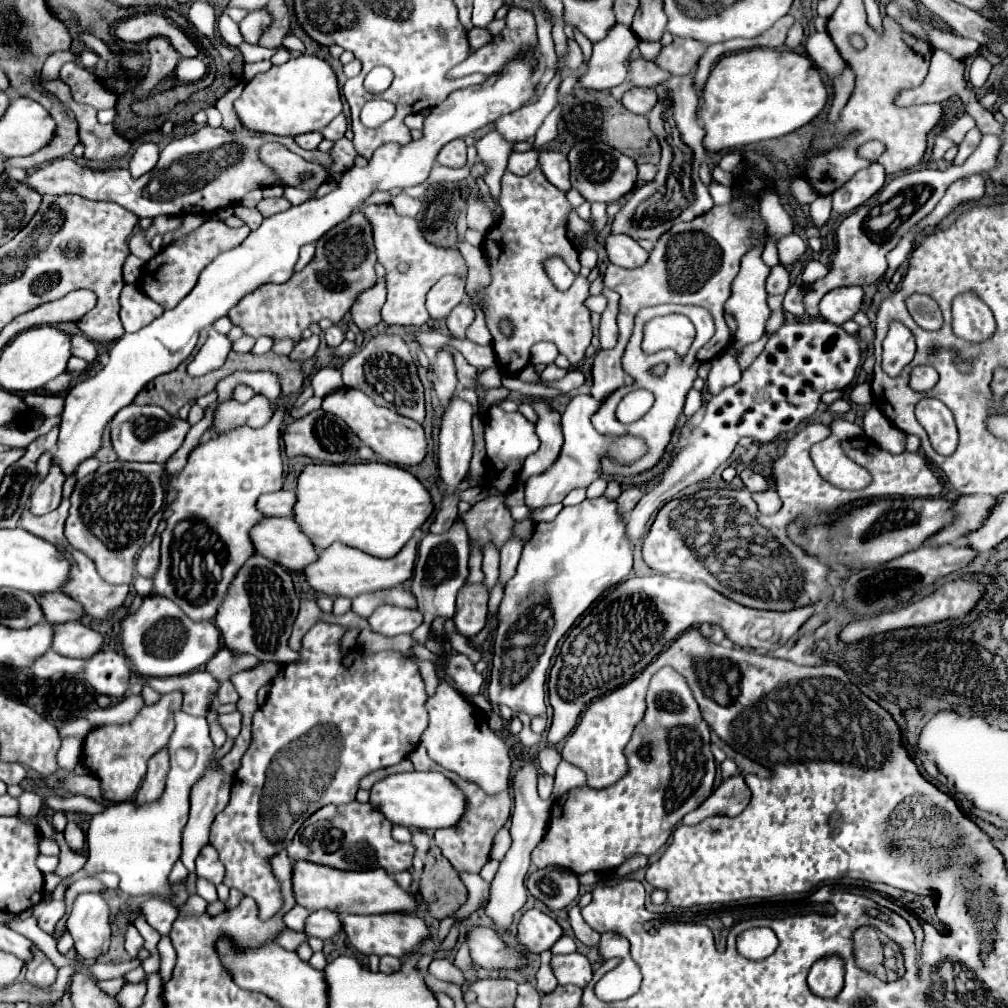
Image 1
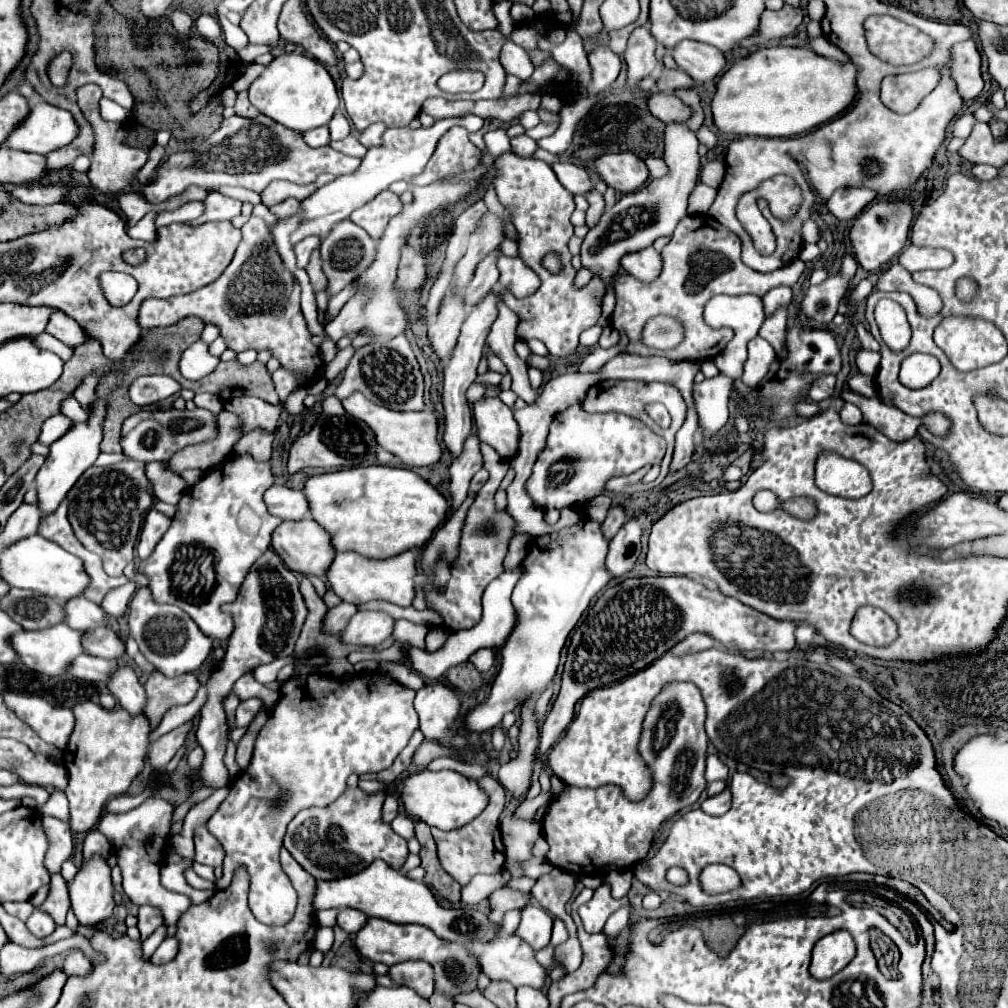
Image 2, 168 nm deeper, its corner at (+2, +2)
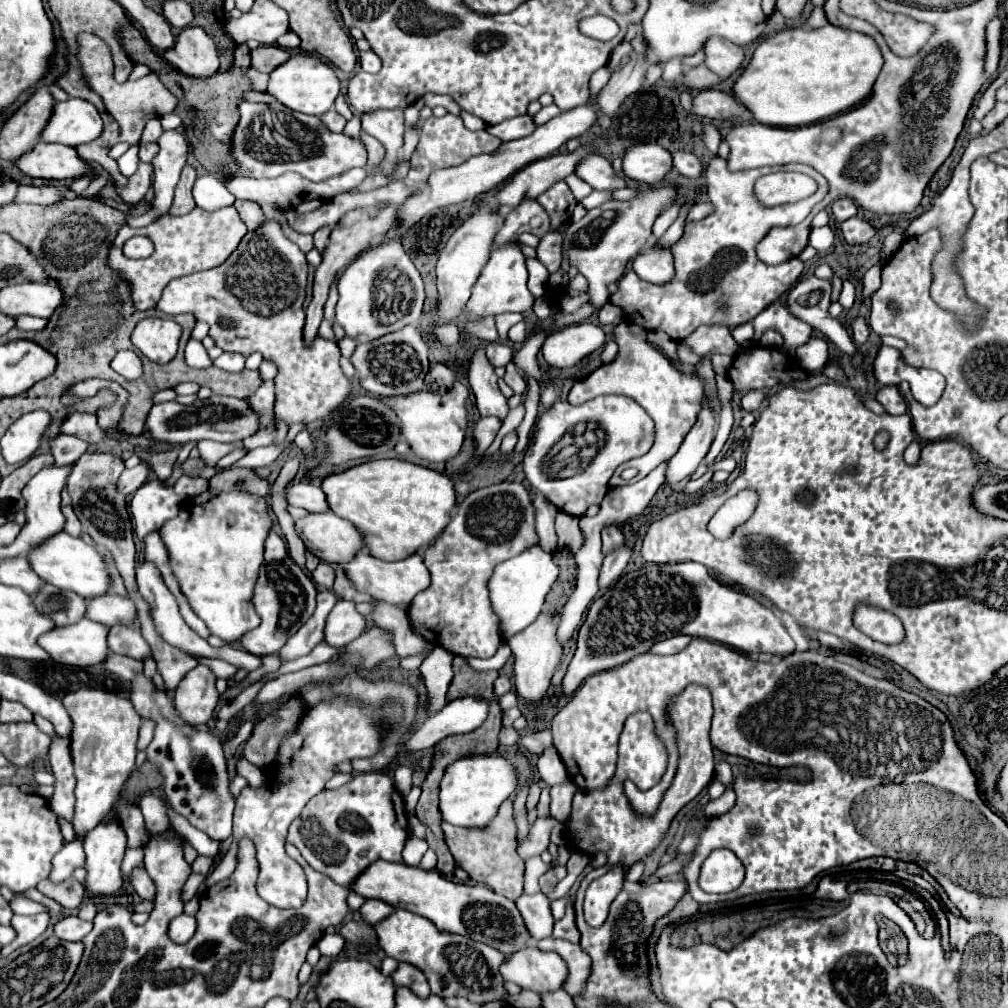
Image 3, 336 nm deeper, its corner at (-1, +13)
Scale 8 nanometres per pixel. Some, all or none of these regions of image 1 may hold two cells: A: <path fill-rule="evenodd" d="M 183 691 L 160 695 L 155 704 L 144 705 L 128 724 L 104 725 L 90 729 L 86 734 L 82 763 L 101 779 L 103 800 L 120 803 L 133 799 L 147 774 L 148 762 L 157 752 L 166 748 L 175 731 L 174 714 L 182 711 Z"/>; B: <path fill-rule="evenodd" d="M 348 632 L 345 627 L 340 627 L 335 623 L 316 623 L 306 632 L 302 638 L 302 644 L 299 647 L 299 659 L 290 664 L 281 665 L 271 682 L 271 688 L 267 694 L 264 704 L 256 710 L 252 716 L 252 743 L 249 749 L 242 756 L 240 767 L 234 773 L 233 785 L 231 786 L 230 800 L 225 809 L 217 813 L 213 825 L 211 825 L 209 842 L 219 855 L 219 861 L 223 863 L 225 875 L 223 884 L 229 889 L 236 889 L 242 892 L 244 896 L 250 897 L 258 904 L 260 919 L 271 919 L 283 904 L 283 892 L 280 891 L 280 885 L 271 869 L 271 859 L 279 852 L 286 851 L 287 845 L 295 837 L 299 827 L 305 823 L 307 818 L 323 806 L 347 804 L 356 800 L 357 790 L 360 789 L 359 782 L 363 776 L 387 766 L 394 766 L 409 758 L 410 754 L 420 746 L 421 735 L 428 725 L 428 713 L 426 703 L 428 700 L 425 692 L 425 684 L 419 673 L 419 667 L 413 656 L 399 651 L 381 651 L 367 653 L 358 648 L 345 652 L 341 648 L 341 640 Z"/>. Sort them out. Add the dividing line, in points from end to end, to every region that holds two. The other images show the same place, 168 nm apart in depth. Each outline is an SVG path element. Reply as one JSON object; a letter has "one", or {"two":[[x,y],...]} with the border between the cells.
{"A":"one","B":"one"}

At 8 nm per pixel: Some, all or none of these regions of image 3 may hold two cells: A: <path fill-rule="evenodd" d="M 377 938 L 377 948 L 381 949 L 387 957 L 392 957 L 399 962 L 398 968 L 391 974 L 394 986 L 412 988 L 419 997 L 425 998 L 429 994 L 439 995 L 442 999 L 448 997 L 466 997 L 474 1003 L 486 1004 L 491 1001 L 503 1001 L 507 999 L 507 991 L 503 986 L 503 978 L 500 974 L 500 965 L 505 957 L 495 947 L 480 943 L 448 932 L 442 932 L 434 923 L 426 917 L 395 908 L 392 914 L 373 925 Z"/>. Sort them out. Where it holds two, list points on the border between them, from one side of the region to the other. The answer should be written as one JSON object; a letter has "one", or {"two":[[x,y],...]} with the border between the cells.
{"A":{"two":[[399,963],[402,961],[413,964],[426,978],[431,993]]}}

